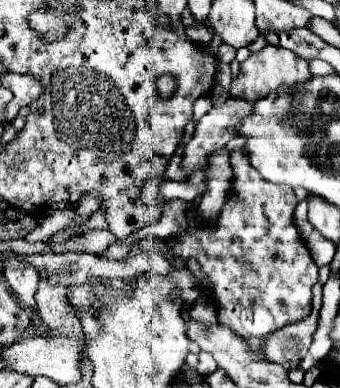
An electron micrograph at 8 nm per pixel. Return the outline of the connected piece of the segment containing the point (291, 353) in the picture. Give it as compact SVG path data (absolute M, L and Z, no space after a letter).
M316 283L312 289L312 309L310 317L304 321L298 321L294 325L288 325L276 333L272 333L272 341L264 345L264 353L270 361L276 361L284 367L298 367L300 353L306 351L312 345L312 335L318 329L320 309L322 309L322 283Z

